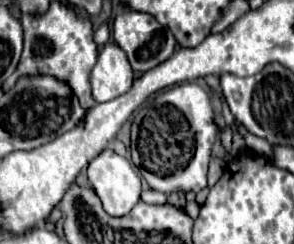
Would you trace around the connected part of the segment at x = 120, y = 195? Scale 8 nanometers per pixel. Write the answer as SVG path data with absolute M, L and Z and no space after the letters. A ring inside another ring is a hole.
M111 148L103 150L89 162L87 176L103 208L111 216L123 216L139 202L141 180L127 162L127 158L115 154Z

